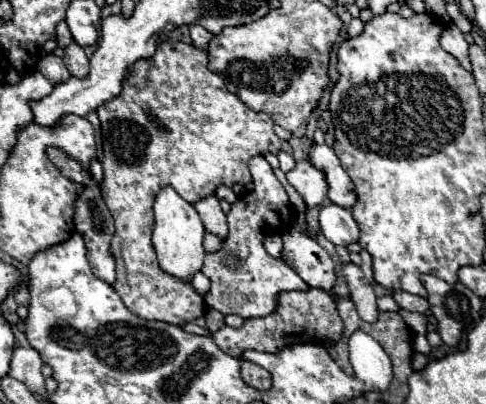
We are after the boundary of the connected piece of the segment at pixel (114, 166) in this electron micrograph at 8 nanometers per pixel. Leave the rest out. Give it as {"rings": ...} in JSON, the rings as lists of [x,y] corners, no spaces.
{"rings":[[[161,41],[157,45],[157,51],[153,57],[149,59],[139,59],[137,63],[133,63],[129,67],[129,73],[127,73],[127,79],[123,81],[123,89],[119,95],[115,95],[113,99],[105,101],[103,105],[99,105],[95,109],[99,121],[101,121],[101,133],[103,133],[103,151],[105,151],[105,157],[103,157],[103,173],[105,173],[105,181],[101,185],[101,195],[103,195],[103,201],[107,205],[107,209],[111,211],[113,215],[113,221],[115,221],[115,237],[111,241],[111,251],[115,255],[115,261],[117,261],[117,281],[113,285],[113,289],[117,291],[117,295],[123,299],[125,307],[141,317],[141,319],[147,319],[147,321],[165,321],[165,323],[173,323],[173,325],[183,325],[187,321],[193,321],[197,317],[203,317],[205,315],[205,303],[203,299],[195,293],[195,289],[191,285],[185,285],[185,283],[179,283],[175,281],[173,277],[167,277],[159,265],[157,265],[157,257],[155,257],[155,249],[153,249],[153,243],[151,243],[151,231],[153,231],[153,199],[157,197],[157,191],[161,191],[161,187],[173,187],[187,203],[197,203],[209,195],[215,195],[215,189],[219,185],[247,185],[251,181],[251,173],[249,173],[249,159],[255,157],[255,155],[265,155],[265,153],[277,153],[281,149],[281,139],[275,135],[273,131],[273,121],[269,115],[265,113],[255,113],[251,111],[237,95],[233,95],[227,87],[225,87],[225,81],[213,73],[209,67],[207,67],[207,53],[195,45],[187,45],[183,41]]]}

